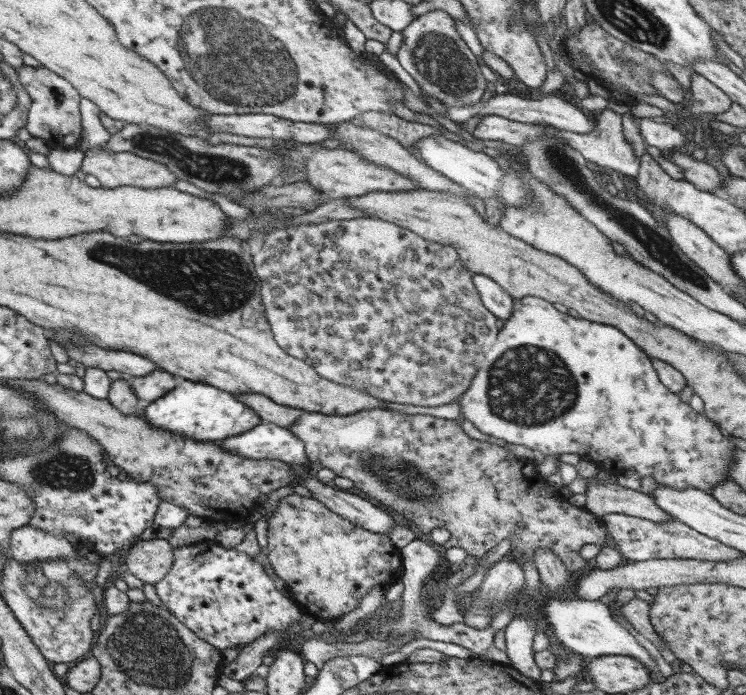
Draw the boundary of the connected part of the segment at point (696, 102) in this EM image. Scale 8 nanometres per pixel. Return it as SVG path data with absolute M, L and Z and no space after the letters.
M692 74L689 82L689 95L685 97L689 111L693 117L699 114L716 114L725 112L730 108L730 98L709 82L707 78Z

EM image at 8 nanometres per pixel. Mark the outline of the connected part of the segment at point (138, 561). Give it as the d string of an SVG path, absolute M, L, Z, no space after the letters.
M165 539L136 541L126 553L124 568L142 583L155 585L173 562L173 548Z

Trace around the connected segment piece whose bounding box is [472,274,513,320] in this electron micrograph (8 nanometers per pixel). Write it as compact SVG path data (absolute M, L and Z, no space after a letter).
M481 274L472 276L472 283L480 297L481 305L499 320L508 320L512 312L511 296L493 280Z

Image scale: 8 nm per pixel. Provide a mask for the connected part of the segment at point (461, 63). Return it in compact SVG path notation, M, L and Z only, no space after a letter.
M435 9L415 17L402 31L402 44L399 46L395 58L403 70L415 80L420 90L429 97L438 99L445 106L464 106L481 100L486 80L479 70L479 58L467 49L465 42L459 37L455 29L454 20L443 10Z

